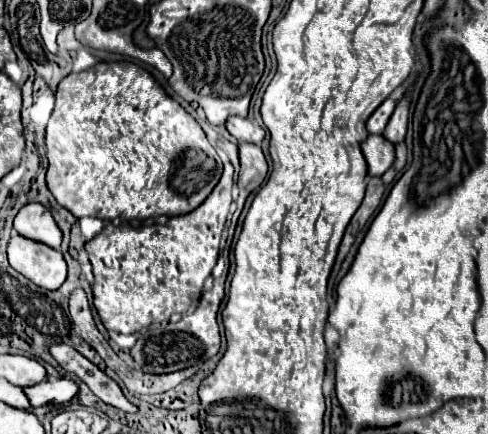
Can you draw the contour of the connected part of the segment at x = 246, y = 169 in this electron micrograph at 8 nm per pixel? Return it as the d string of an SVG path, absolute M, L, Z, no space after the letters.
M240 143L240 172L237 180L239 197L231 225L237 225L246 197L264 183L266 173L268 173L268 163L264 159L262 149L258 145L252 145L252 143Z

